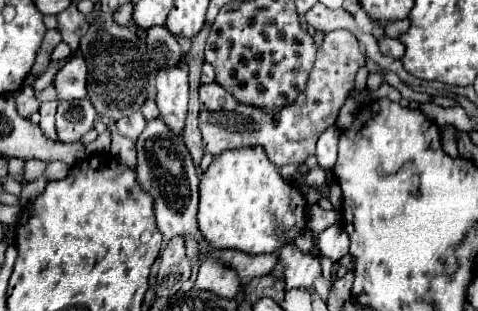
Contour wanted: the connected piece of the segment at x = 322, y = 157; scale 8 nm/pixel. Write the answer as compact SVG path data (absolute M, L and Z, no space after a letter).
M330 128L326 130L320 138L318 138L318 146L316 146L316 160L318 160L318 166L324 168L324 170L330 170L336 162L336 152L338 152L338 138L340 138L340 132L338 128Z

